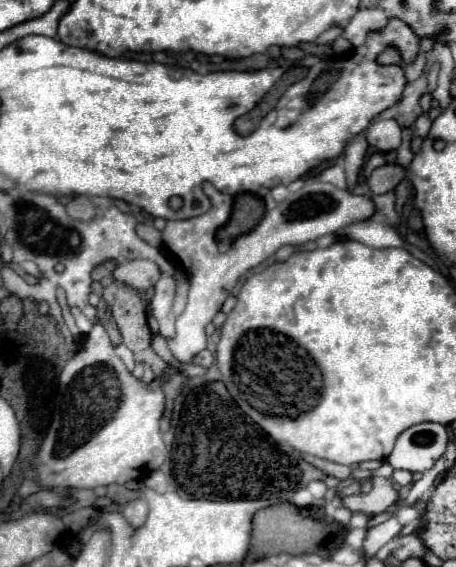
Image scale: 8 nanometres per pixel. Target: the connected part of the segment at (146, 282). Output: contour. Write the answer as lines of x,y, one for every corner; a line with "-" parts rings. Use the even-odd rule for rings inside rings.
134,259
128,263
122,263
114,269
114,277
140,293
146,293
146,289
154,287
154,269
156,269
156,281
160,279
160,267
154,261
148,259

